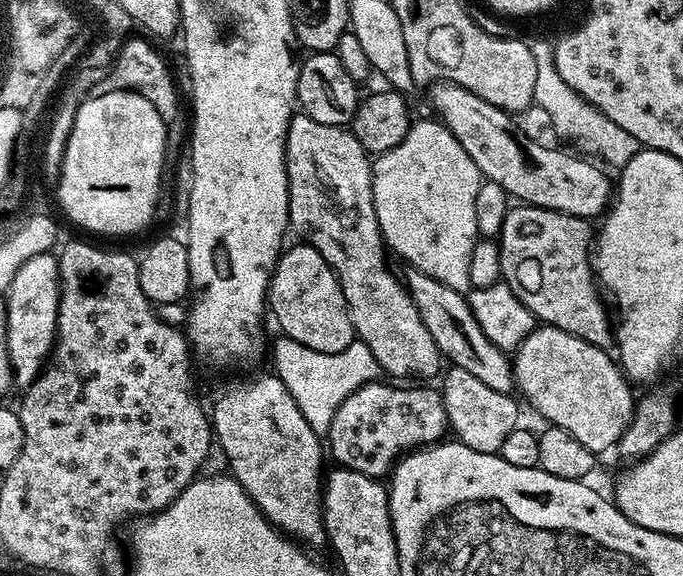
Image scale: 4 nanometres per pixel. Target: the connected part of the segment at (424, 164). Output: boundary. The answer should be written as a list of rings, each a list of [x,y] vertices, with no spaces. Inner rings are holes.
[[[431,119],[415,121],[398,146],[375,157],[372,201],[385,245],[396,248],[405,265],[467,293],[472,288],[470,256],[478,239],[476,203],[482,177],[458,138],[439,119]]]

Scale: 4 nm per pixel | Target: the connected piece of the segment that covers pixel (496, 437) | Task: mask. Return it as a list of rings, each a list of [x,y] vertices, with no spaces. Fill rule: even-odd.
[[[449,367],[447,371],[443,373],[442,395],[451,435],[456,435],[453,437],[459,443],[470,446],[470,450],[499,453],[502,442],[506,442],[506,437],[521,423],[519,406],[509,393],[490,390],[486,382],[466,370]]]

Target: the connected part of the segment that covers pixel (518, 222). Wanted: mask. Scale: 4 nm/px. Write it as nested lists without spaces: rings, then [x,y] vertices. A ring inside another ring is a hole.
[[[512,206],[500,224],[498,243],[501,256],[501,277],[503,283],[514,290],[516,297],[530,310],[541,325],[566,330],[586,342],[605,350],[614,344],[614,328],[610,323],[604,324],[605,297],[598,287],[594,271],[594,228],[587,220],[562,214],[545,208],[531,206]]]

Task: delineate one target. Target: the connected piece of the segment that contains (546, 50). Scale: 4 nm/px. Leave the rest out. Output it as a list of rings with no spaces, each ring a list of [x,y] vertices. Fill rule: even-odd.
[[[531,39],[528,44],[537,67],[534,102],[538,108],[540,106],[544,110],[555,132],[574,143],[573,147],[581,153],[599,158],[603,163],[608,162],[614,165],[614,168],[624,167],[640,149],[637,140],[616,123],[611,122],[588,100],[582,99],[576,91],[566,86],[566,82],[562,81],[562,76],[557,72],[557,66],[553,60],[554,46],[550,40],[548,42]],[[596,156],[601,156],[601,158]]]

